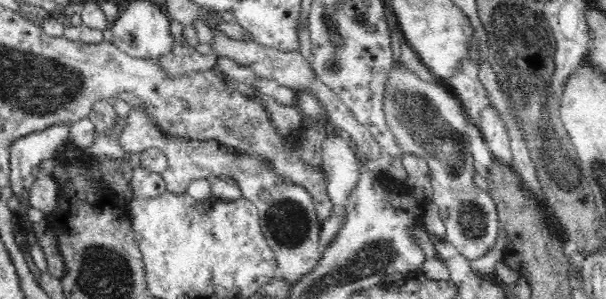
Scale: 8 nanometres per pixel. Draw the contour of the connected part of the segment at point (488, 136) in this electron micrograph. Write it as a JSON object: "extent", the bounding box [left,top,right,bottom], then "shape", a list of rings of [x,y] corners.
{"extent":[479,104,513,166],"shape":[[[490,104],[490,107],[486,107],[482,112],[479,128],[482,130],[482,136],[484,136],[490,152],[492,152],[493,159],[511,166],[513,155],[508,126],[494,105]]]}

